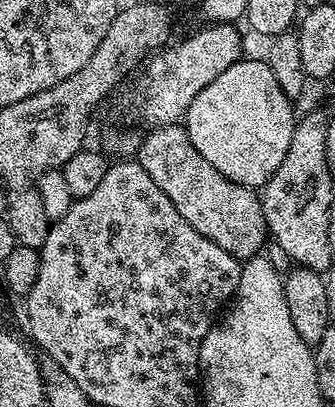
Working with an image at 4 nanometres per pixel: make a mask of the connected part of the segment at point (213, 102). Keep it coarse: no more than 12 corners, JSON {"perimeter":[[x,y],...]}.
{"perimeter":[[264,60],[220,72],[185,112],[196,152],[261,188],[295,103]]}

